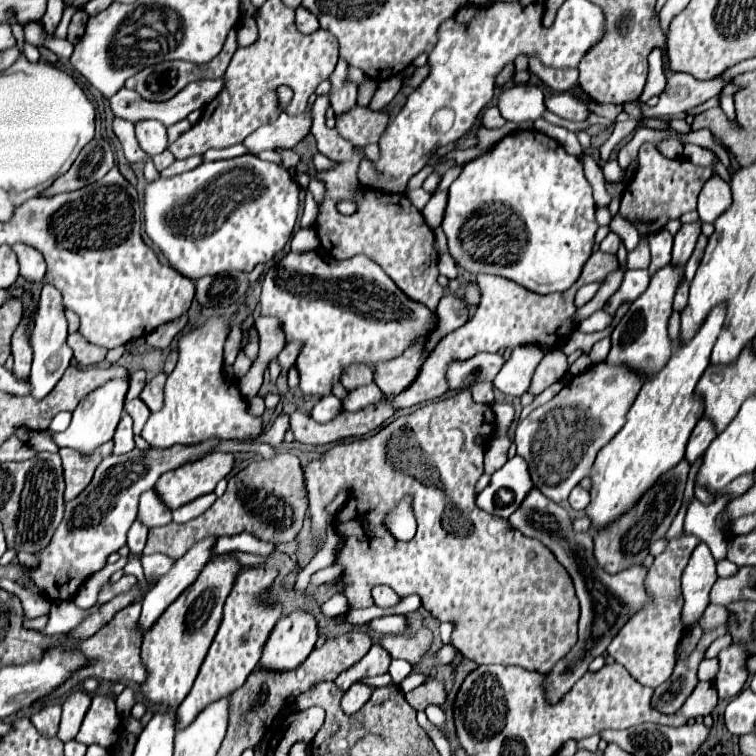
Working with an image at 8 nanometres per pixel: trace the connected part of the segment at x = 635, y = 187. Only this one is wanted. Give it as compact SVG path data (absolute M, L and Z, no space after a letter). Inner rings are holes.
M645 143L639 151L639 167L635 175L625 183L619 215L631 221L641 235L659 233L669 221L697 209L697 195L711 175L711 167L697 167L685 157L667 159L659 153L657 147Z

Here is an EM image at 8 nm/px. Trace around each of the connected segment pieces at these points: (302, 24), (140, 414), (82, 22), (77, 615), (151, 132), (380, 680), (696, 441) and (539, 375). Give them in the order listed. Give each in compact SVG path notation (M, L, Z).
M299 7L295 13L297 13L297 27L301 33L313 33L319 29L319 21L313 13L307 13L307 9L303 7Z
M137 397L137 399L133 399L133 401L129 401L125 405L125 411L133 417L133 431L141 433L141 429L145 427L145 423L147 423L147 419L151 415L151 411L147 409L147 405Z
M84 10L77 12L70 22L67 36L69 36L72 40L81 39L81 37L84 35L88 19L89 17Z
M51 601L51 611L49 611L49 623L43 629L45 635L55 635L55 633L69 633L75 629L79 621L89 617L91 613L99 611L101 605L93 605L91 609L79 609L73 601Z
M139 121L135 123L135 133L141 149L147 151L151 157L167 147L167 129L159 121Z
M389 673L376 676L376 677L367 677L362 679L360 682L365 683L367 685L371 685L373 687L382 687L382 686L394 686L397 687L392 681L391 676Z
M701 419L695 425L695 429L693 429L691 437L689 437L689 443L687 443L687 451L685 451L685 459L689 461L689 465L693 465L705 453L705 449L715 439L715 435L717 435L717 431L715 431L711 421Z
M547 353L539 363L529 391L539 395L543 389L559 381L567 373L567 357L559 357L559 353Z

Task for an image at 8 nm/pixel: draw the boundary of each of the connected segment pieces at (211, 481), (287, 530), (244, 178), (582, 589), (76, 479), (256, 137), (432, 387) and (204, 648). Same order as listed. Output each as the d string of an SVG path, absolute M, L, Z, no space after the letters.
M209 453L199 461L185 463L179 469L163 473L155 485L155 491L159 493L159 499L175 511L199 495L211 493L231 471L231 467L233 453Z
M281 453L271 461L253 461L243 471L233 475L227 483L227 491L197 519L191 519L183 525L169 523L163 527L149 529L149 539L143 549L143 555L167 553L179 559L191 549L191 545L195 545L195 541L203 541L207 537L237 535L243 531L273 545L287 543L293 541L301 531L307 509L309 493L305 487L301 463L295 455Z
M241 155L223 161L201 163L199 167L171 179L155 179L145 189L145 233L167 257L171 267L189 279L217 275L223 271L251 271L257 263L267 263L289 241L299 215L299 185L289 171L257 155Z
M531 489L527 497L523 499L523 505L509 517L509 523L519 529L523 535L539 539L545 547L551 549L551 553L557 557L557 561L567 569L567 573L573 579L577 599L581 603L581 617L579 617L579 641L577 645L551 669L549 681L545 683L547 699L551 703L559 701L571 685L587 671L587 665L607 651L605 645L611 643L611 639L619 633L619 629L627 623L627 617L641 611L645 605L651 605L651 595L645 591L645 577L647 567L631 567L623 573L609 575L605 573L593 557L593 539L589 533L575 533L571 529L571 519L567 511L547 499L539 489Z
M113 441L99 447L91 457L83 457L81 453L69 447L59 449L59 455L63 459L63 469L65 469L65 483L67 483L65 501L75 499L87 487L87 483L93 477L93 471L105 457L111 455L111 449L113 449Z
M309 109L301 117L289 117L282 111L277 123L259 127L243 141L243 145L251 153L259 153L265 149L275 149L275 147L293 149L297 143L303 141L303 137L309 133L309 129L311 129Z
M595 251L583 265L579 281L575 281L575 285L571 285L571 289L561 291L561 293L551 293L551 295L539 295L529 289L523 289L521 285L517 285L509 279L479 273L477 283L481 287L483 299L477 307L477 313L463 327L445 335L437 343L437 347L425 359L423 369L419 371L419 377L415 377L415 381L403 393L399 393L391 400L392 405L401 409L443 397L447 391L445 369L451 359L467 359L479 351L505 351L505 349L521 347L521 345L539 345L543 349L553 349L553 347L561 349L575 329L573 317L577 313L577 305L575 305L577 289L587 283L601 285L603 279L607 279L607 275L613 273L615 269L619 269L617 255Z
M215 557L209 561L195 583L189 585L181 597L165 609L151 631L143 635L141 661L143 667L147 667L147 679L141 683L141 693L147 701L167 707L179 705L183 697L187 697L221 623L221 611L237 571L239 563L233 557Z

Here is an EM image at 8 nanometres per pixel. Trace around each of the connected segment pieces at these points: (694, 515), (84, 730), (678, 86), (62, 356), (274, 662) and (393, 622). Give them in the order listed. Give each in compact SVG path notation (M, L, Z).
M719 495L711 505L703 505L701 501L693 499L687 507L687 517L685 517L685 533L705 541L716 562L725 558L727 554L727 541L716 526L717 513L727 503L729 495Z
M95 695L75 741L85 745L97 743L101 747L111 747L117 743L119 731L121 719L115 711L115 699L109 695Z
M675 73L673 77L667 79L667 87L659 97L659 103L654 107L641 103L640 108L646 118L673 115L673 113L683 113L689 109L699 107L701 103L705 103L707 99L715 97L721 93L721 87L729 81L721 81L711 79L711 81L699 81L693 75L687 73Z
M43 285L41 297L39 297L39 307L35 313L35 327L31 335L31 347L33 347L33 369L31 369L31 397L43 399L45 395L51 393L55 383L61 379L65 369L69 367L69 361L73 357L71 347L65 343L67 339L67 321L63 315L63 303L61 303L61 293L53 285Z
M295 611L289 617L281 617L271 631L257 669L263 671L287 671L295 669L313 651L317 641L317 623L309 613Z
M385 615L385 617L377 617L369 621L367 627L381 635L403 635L407 633L409 621L405 615Z

